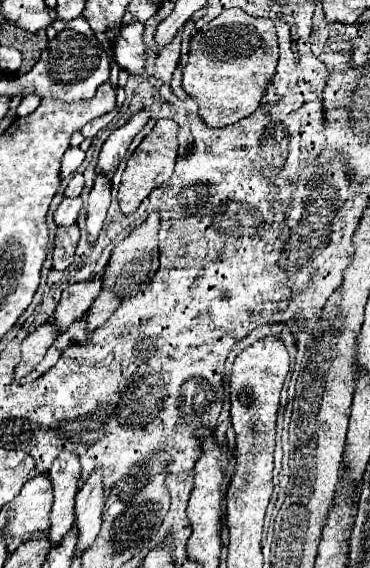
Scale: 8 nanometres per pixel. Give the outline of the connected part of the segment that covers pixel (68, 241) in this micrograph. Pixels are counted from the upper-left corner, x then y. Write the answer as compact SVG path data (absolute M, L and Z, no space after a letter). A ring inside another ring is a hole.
M78 225L56 229L54 251L52 251L52 267L54 269L66 269L74 261L74 249L76 249L78 239L80 239Z

